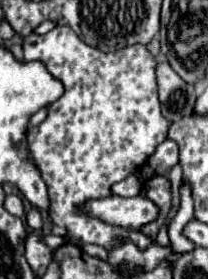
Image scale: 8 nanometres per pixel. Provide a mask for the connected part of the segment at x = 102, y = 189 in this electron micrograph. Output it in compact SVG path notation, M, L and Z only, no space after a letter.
M53 27L49 33L45 35L27 35L25 41L23 41L23 51L25 51L25 61L43 61L45 67L49 69L49 73L53 73L57 79L63 81L65 85L65 93L61 99L57 99L57 103L49 105L49 115L47 119L39 125L39 127L33 127L29 129L27 133L27 141L29 141L29 151L31 151L31 159L33 163L41 169L41 175L43 175L43 181L47 185L47 193L49 193L49 215L51 219L55 221L55 225L59 227L65 227L69 231L69 241L73 241L75 245L79 245L79 241L83 243L95 243L95 245L101 245L105 249L109 249L109 243L113 243L113 235L129 235L129 239L133 239L133 243L137 243L137 247L145 247L145 243L149 243L149 239L145 239L145 235L137 235L137 231L131 231L131 229L121 229L121 227L113 227L113 225L107 225L107 223L101 223L99 219L91 219L87 215L81 215L77 213L77 207L83 203L83 201L89 201L89 199L99 199L99 197L107 197L109 195L109 187L113 183L117 183L117 179L125 179L127 175L133 175L137 173L145 161L149 159L151 153L155 153L157 145L163 143L167 139L167 131L169 131L169 121L161 115L161 107L159 107L159 97L157 97L157 79L155 79L155 57L147 51L145 45L129 45L129 47L123 47L123 49L117 49L117 51L111 51L111 53L103 53L87 43L83 43L75 31L71 27Z

